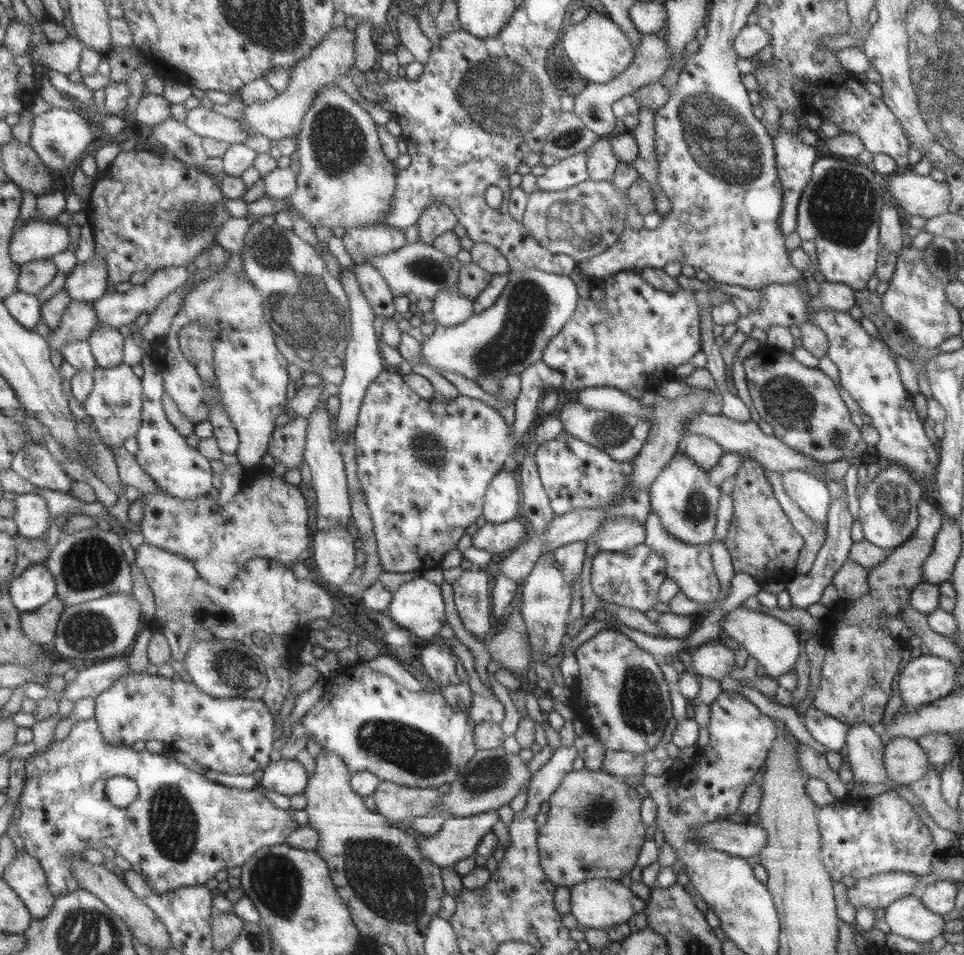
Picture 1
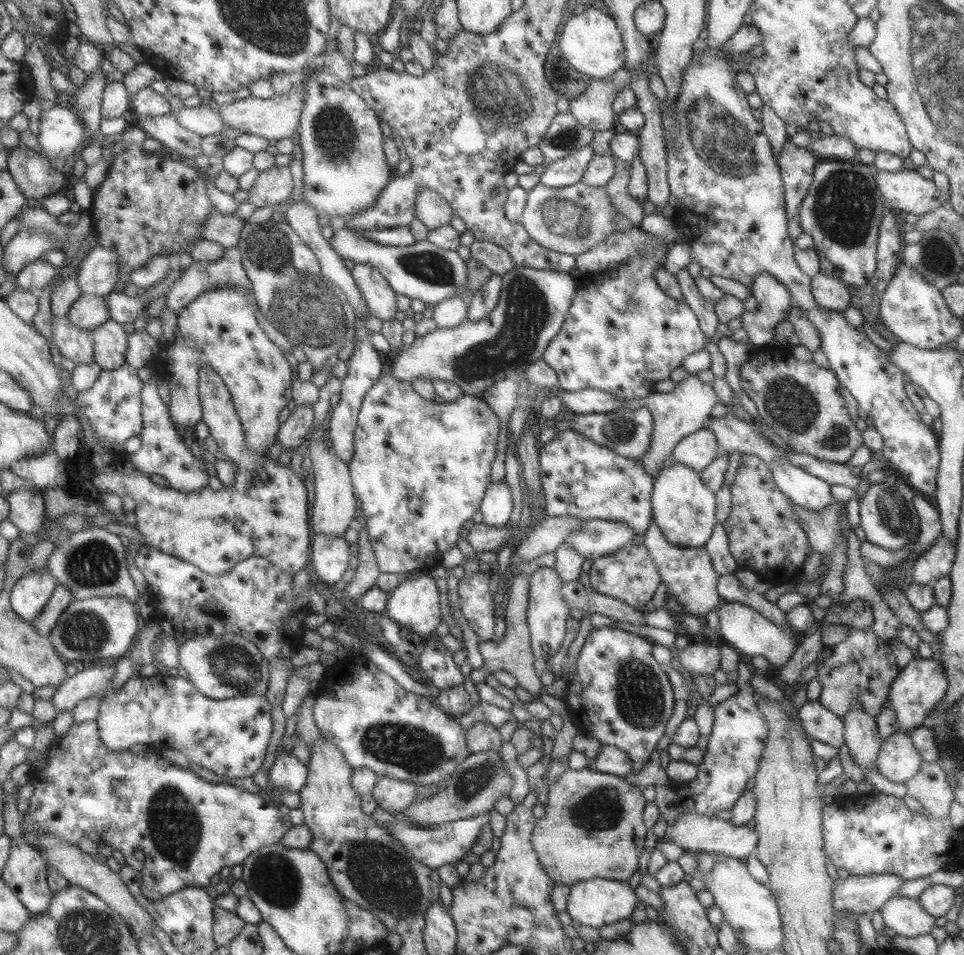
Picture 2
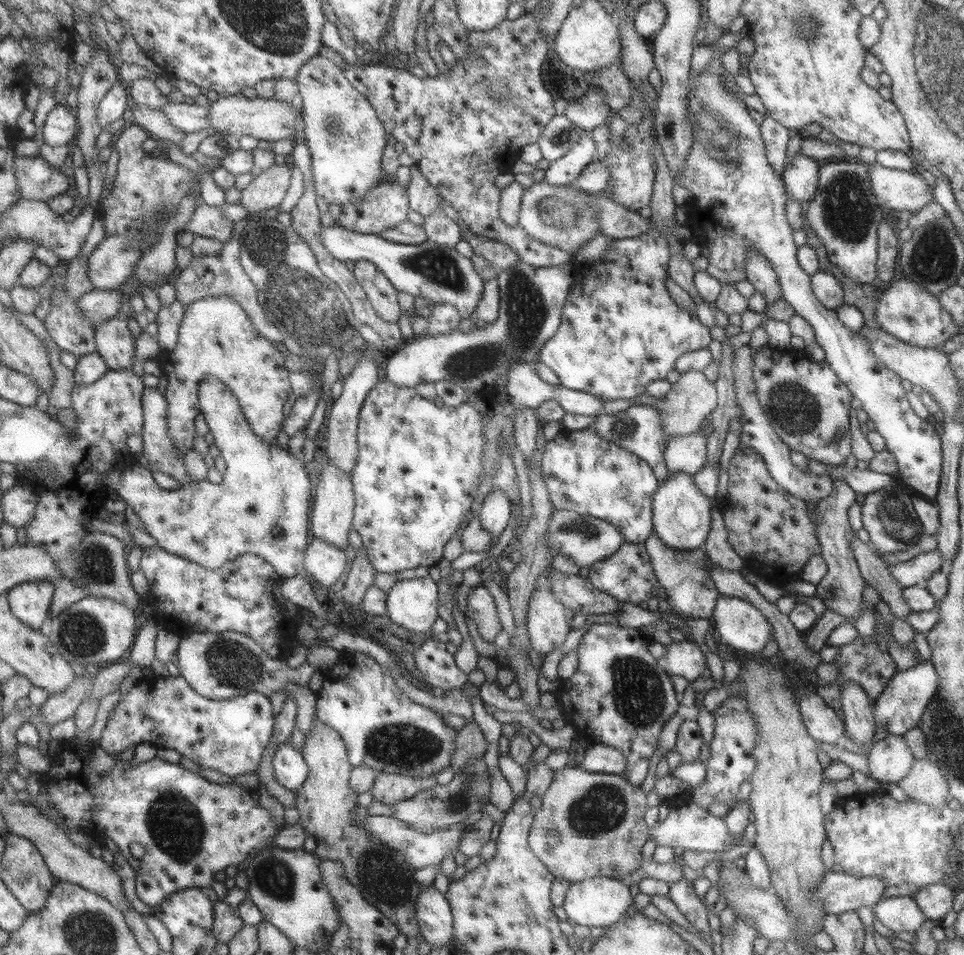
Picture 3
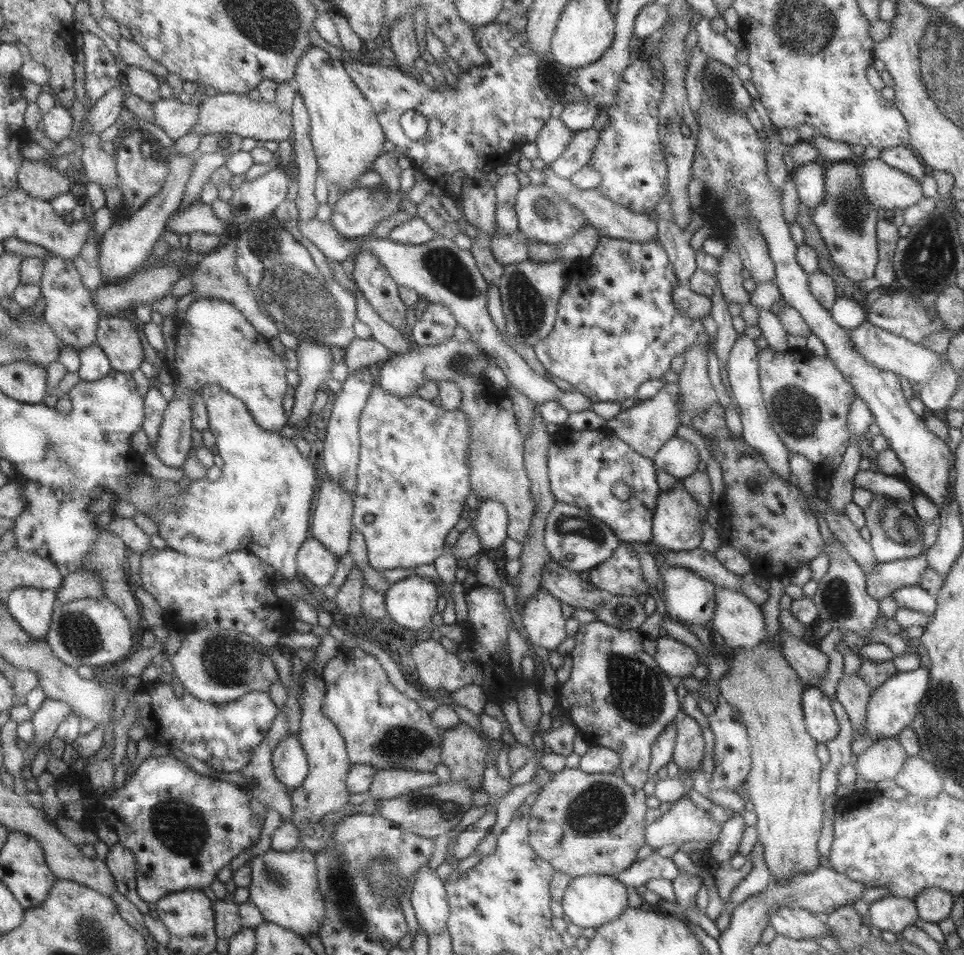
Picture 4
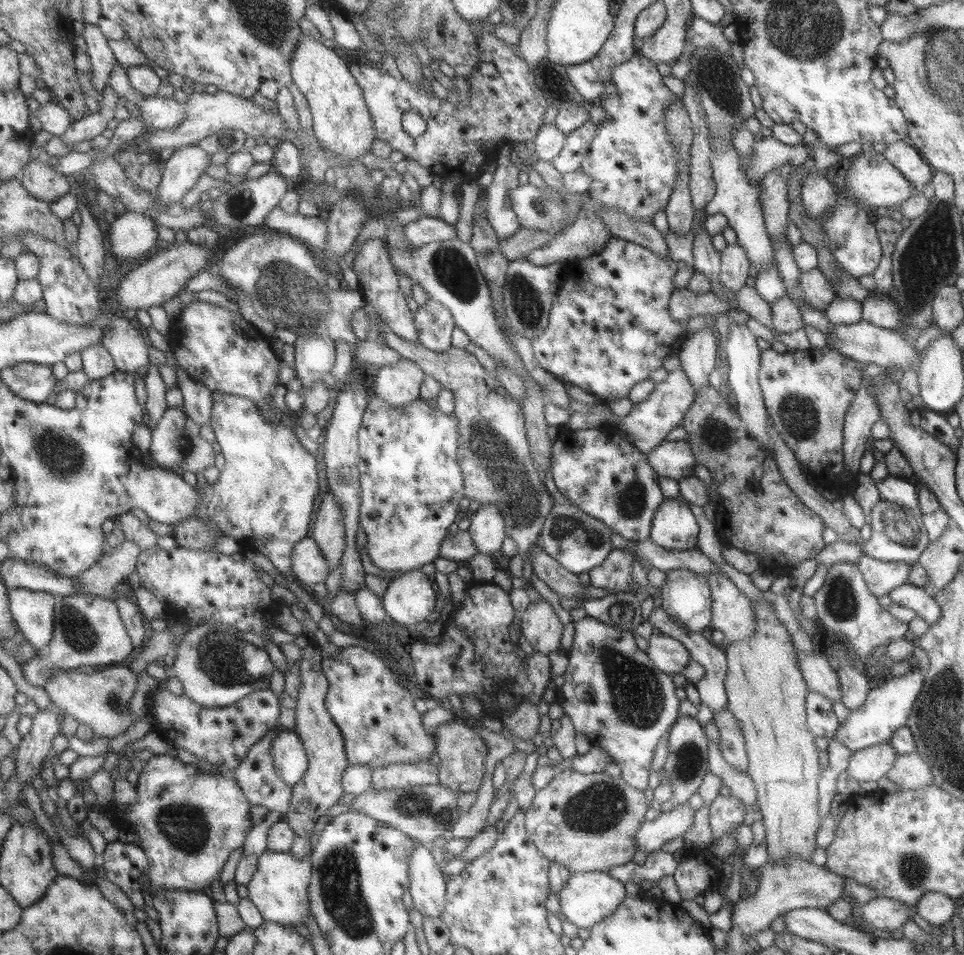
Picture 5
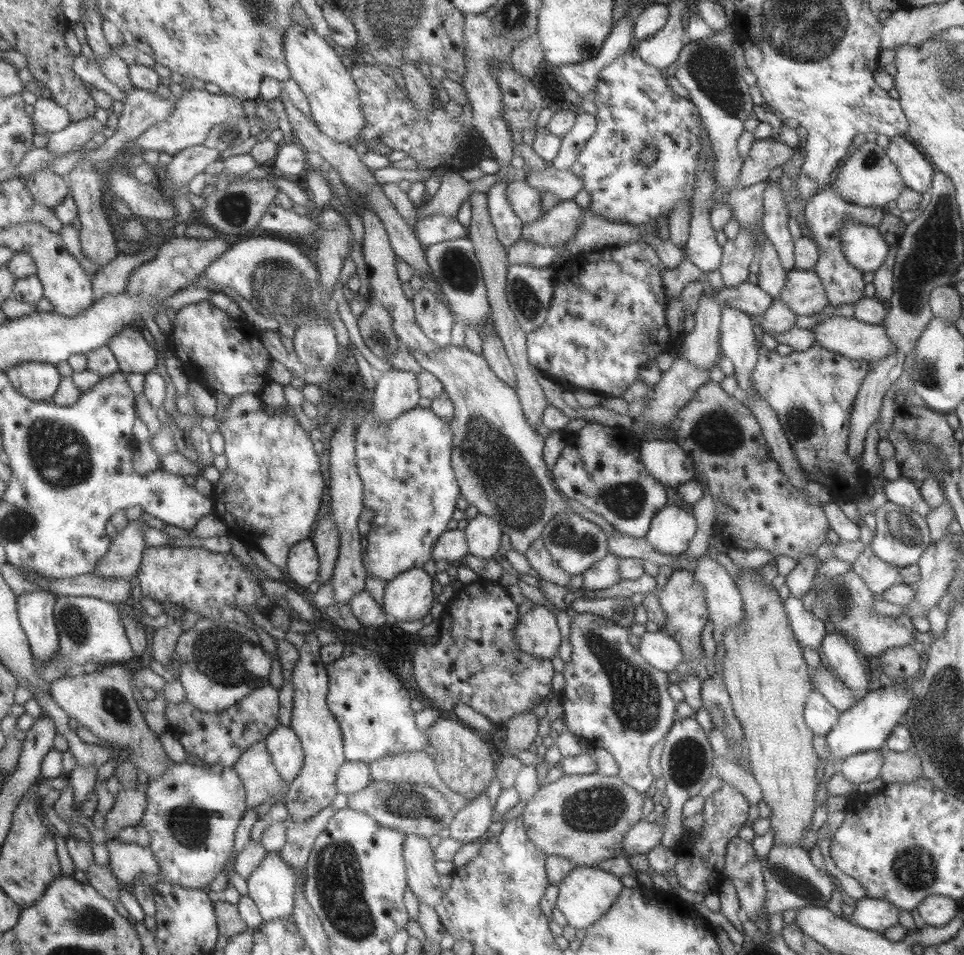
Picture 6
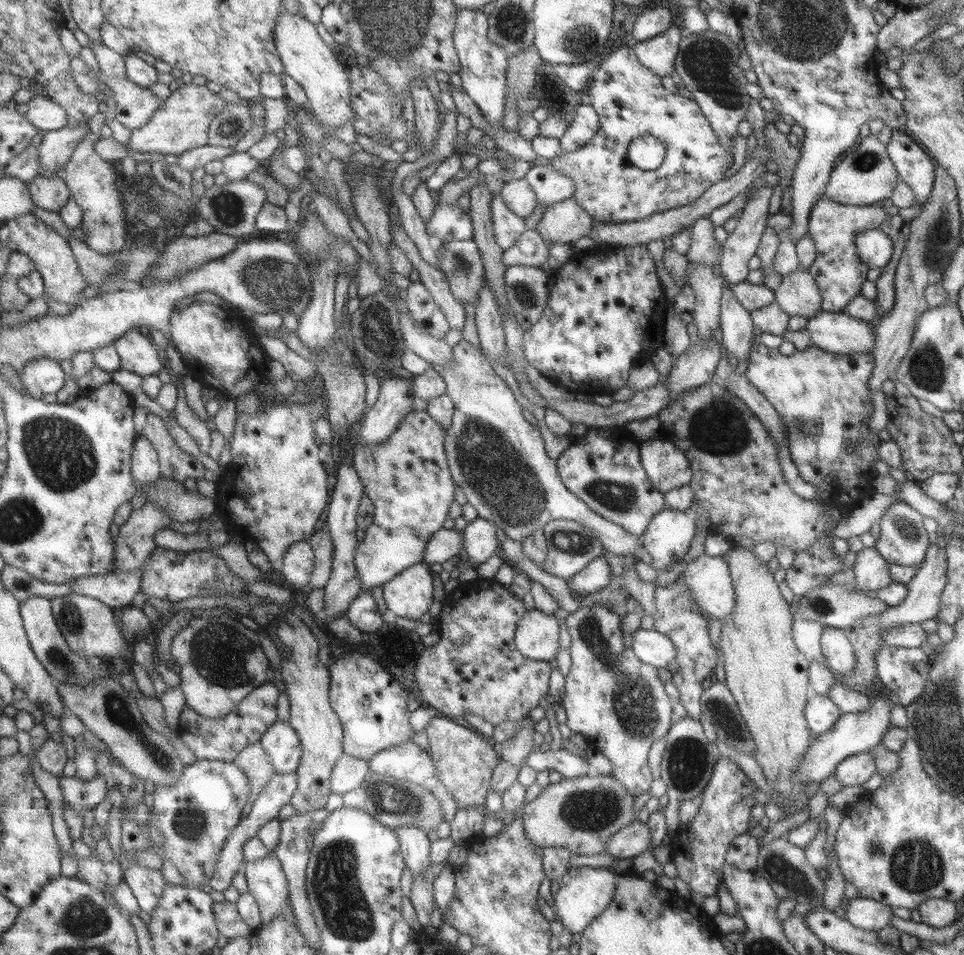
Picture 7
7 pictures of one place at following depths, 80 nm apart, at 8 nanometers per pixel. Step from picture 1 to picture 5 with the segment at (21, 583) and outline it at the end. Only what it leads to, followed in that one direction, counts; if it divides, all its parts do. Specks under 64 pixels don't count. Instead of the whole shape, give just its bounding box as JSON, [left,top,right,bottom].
[10,588,56,652]

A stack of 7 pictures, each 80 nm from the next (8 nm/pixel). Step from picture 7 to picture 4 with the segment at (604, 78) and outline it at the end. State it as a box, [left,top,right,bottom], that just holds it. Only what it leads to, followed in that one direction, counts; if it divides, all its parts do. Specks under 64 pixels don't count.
[587,58,667,214]

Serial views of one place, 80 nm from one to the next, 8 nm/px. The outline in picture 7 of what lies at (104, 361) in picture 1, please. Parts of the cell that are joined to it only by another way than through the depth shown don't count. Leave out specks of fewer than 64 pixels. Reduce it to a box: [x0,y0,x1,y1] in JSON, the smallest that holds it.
[114,329,166,378]

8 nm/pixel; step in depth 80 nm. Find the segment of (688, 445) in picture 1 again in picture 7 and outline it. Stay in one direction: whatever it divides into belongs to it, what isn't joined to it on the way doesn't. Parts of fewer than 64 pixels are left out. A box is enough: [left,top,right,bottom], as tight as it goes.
[638,439,692,493]

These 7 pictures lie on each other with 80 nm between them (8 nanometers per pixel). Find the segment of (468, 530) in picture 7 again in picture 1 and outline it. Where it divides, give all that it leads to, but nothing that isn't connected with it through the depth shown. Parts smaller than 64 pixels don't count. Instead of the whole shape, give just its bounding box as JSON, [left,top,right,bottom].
[482,471,520,523]

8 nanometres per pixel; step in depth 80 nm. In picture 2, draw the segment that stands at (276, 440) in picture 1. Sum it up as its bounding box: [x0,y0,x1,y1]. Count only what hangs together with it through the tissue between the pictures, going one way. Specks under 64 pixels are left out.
[278,405,315,450]

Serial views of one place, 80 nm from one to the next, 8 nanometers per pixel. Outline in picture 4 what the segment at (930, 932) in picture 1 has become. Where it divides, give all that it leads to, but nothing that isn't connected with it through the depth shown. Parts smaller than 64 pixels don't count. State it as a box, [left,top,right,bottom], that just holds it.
[867,894,918,937]

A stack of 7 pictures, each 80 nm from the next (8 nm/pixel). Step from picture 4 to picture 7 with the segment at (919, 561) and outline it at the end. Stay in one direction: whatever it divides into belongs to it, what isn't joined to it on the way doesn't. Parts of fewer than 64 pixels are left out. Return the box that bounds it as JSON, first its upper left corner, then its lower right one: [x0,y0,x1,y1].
[852,547,892,592]

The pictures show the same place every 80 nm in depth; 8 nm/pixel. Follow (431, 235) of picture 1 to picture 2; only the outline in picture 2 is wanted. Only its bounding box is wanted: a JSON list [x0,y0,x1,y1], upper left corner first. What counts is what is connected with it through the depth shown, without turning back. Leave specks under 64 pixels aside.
[415,188,455,231]

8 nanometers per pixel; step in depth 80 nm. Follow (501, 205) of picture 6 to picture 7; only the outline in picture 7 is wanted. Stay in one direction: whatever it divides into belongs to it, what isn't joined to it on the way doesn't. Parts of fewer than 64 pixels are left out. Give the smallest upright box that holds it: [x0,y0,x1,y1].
[490,191,527,250]

